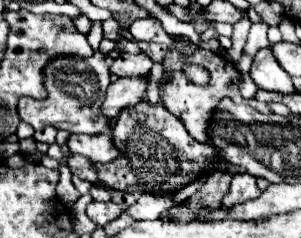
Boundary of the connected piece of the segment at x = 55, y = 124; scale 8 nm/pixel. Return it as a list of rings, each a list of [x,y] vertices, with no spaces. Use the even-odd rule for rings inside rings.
[[[96,52],[88,60],[76,60],[74,56],[64,56],[64,60],[52,60],[44,70],[44,84],[48,88],[46,100],[20,100],[20,118],[32,128],[52,126],[56,130],[66,130],[70,134],[102,134],[110,130],[110,120],[102,114],[102,104],[106,88],[110,86],[110,70],[104,64],[104,56]],[[86,82],[88,82],[88,100],[86,100]]]

